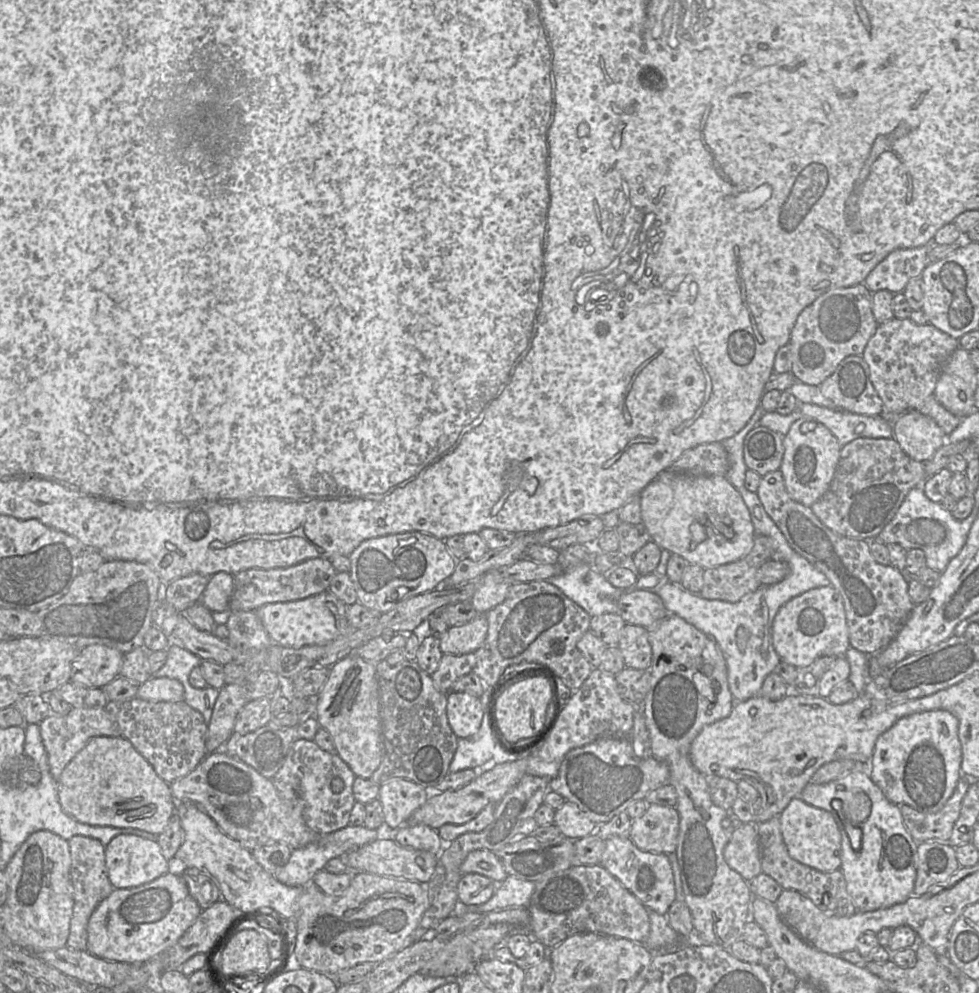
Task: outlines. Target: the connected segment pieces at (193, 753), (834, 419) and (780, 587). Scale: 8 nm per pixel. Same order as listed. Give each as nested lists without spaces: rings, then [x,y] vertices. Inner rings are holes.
[[[134,697],[127,701],[109,701],[105,710],[118,725],[121,735],[132,743],[137,751],[152,765],[158,776],[169,784],[191,773],[207,755],[208,724],[203,715],[190,707],[184,700],[155,702]]]
[[[798,403],[802,417],[809,417],[826,426],[840,446],[860,438],[892,438],[893,422],[885,415],[861,415],[842,409],[829,409],[815,404]]]
[[[759,405],[739,433],[721,441],[729,458],[729,470],[726,477],[739,491],[748,507],[756,535],[765,535],[773,540],[771,559],[788,563],[790,568],[788,576],[778,583],[761,585],[756,591],[743,596],[737,602],[705,599],[700,594],[687,591],[680,584],[670,581],[665,584],[659,582],[653,589],[643,589],[657,593],[663,600],[669,614],[678,615],[717,642],[726,660],[728,684],[736,702],[761,695],[765,678],[774,672],[781,661],[772,642],[772,625],[779,609],[793,597],[810,589],[831,585],[830,580],[823,572],[789,546],[781,530],[765,511],[757,493],[751,492],[745,487],[745,473],[748,468],[743,457],[744,439],[746,434],[755,428],[753,425],[760,420],[764,413],[765,410]],[[741,626],[746,627],[751,633],[744,651],[738,648],[736,641],[736,632]]]

